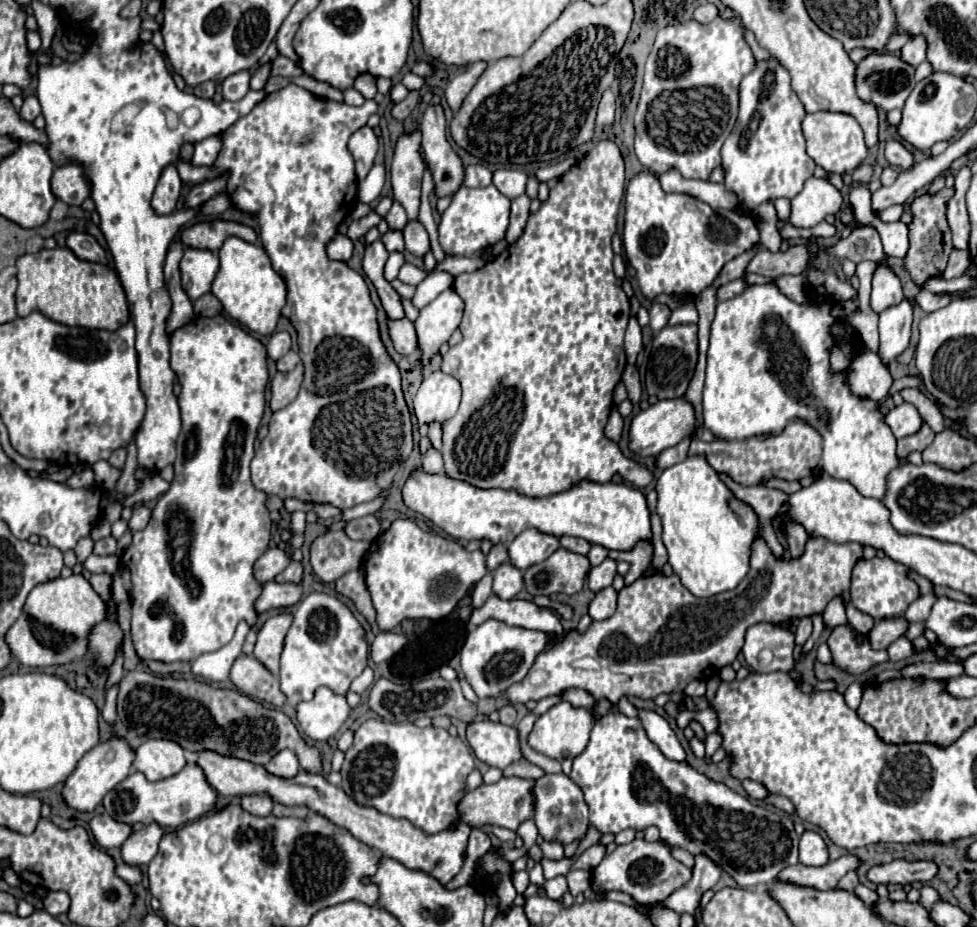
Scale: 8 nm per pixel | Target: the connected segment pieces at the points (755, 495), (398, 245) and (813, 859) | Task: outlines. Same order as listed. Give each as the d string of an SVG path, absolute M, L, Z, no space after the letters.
M721 472L719 478L725 482L725 486L735 494L735 498L739 498L741 502L747 502L749 506L753 506L753 510L759 516L759 528L763 538L767 540L767 544L773 548L773 552L777 556L783 556L783 544L777 536L773 536L771 530L771 518L777 514L777 510L781 508L781 504L787 500L787 494L775 488L765 488L765 486L755 486L755 488L747 488L743 484L737 484L729 474Z
M387 230L387 234L383 234L383 236L381 236L381 242L385 244L385 248L387 248L389 252L393 252L393 250L403 252L403 250L405 250L401 230Z
M805 830L799 840L799 862L805 866L823 866L829 860L825 840L811 830Z

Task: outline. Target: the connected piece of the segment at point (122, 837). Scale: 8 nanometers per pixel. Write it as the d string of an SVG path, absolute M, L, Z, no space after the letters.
M107 814L93 816L93 820L89 822L89 826L93 830L95 842L101 848L117 848L117 846L121 846L131 836L131 832L133 832L129 824L117 822L111 816L107 816Z

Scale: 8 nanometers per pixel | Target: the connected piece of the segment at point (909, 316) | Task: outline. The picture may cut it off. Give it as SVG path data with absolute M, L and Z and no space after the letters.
M901 300L899 304L883 310L879 314L879 356L883 364L895 360L909 344L913 322L913 306L909 300Z

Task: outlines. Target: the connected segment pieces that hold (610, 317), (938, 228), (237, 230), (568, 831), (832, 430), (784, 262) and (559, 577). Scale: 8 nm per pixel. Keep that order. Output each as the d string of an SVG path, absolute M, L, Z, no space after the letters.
M603 140L591 152L587 152L587 156L581 162L571 166L571 170L559 178L557 186L549 190L549 198L539 206L537 212L533 212L529 216L529 222L517 242L509 244L507 250L503 250L483 268L479 268L471 274L455 276L453 290L465 302L463 320L459 324L463 340L457 346L449 348L447 356L443 356L443 362L441 362L441 370L445 374L455 376L463 388L463 398L461 398L461 406L459 406L457 414L451 420L447 420L447 424L443 426L441 454L445 460L445 472L451 478L465 480L479 488L515 490L515 492L519 492L523 496L531 496L531 498L565 492L583 480L607 484L615 474L621 474L623 480L631 482L635 488L645 488L653 482L653 472L645 464L623 456L619 446L611 444L611 440L607 440L603 434L603 424L607 424L607 416L613 406L613 388L621 380L623 368L627 364L625 350L623 350L623 334L625 334L625 328L629 322L631 308L629 308L627 294L617 286L617 278L613 274L613 248L611 248L611 238L615 234L617 212L619 212L621 198L623 198L623 190L625 190L625 168L623 168L621 152L615 146L615 142Z
M941 188L935 194L925 192L921 196L915 196L909 206L913 220L909 224L909 250L907 250L907 256L903 258L903 264L911 280L919 288L923 288L923 284L929 282L931 278L943 276L949 262L949 254L955 250L951 242L951 228L947 222L947 204L953 198L953 194L955 194L955 188Z
M211 220L211 222L197 222L189 228L179 232L181 242L189 248L203 248L217 252L229 236L237 236L245 242L257 242L257 234L243 224L227 222L227 220Z
M545 774L535 780L531 794L535 796L533 820L545 840L559 840L563 844L569 844L571 840L585 836L589 828L589 810L583 800L583 792L571 778L565 774Z
M755 284L755 286L749 286L737 298L719 302L717 310L715 310L715 320L711 324L711 340L709 340L709 352L707 352L707 378L705 378L705 388L702 392L703 427L711 430L717 438L723 438L723 440L743 440L743 438L749 438L755 434L781 432L789 420L803 418L809 424L813 424L819 430L819 434L823 436L823 470L825 470L825 474L839 478L839 480L849 480L863 496L873 496L873 498L883 500L887 494L887 476L891 470L899 468L899 458L895 454L897 438L893 436L891 428L887 428L887 424L883 422L883 414L875 410L879 406L879 402L853 396L845 382L845 372L833 374L829 370L829 348L833 346L833 336L829 334L829 326L835 322L835 318L829 314L829 310L831 310L831 302L825 298L809 298L809 302L805 306L801 306L801 304L791 302L787 296L783 296L777 290L777 286L773 286L773 284L765 284L765 286Z
M793 246L787 252L769 252L759 248L757 254L745 268L745 274L761 274L761 276L781 276L781 274L801 274L807 266L807 248Z
M567 548L555 550L547 560L533 564L523 572L525 588L529 594L577 594L581 592L585 578L591 570L587 556L571 552Z

